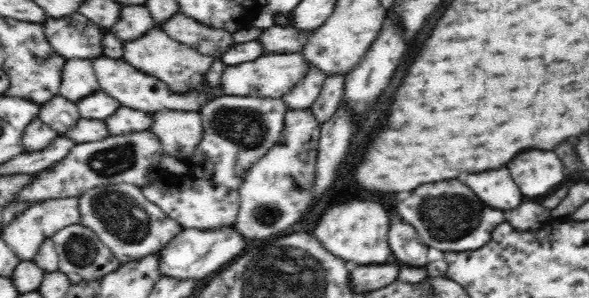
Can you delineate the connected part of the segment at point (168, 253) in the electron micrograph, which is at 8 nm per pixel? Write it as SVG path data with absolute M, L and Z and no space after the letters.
M235 224L209 230L184 228L158 252L159 273L161 276L165 275L178 280L207 278L215 274L217 270L221 270L235 256L239 256L245 250L247 243L247 239L239 233Z

